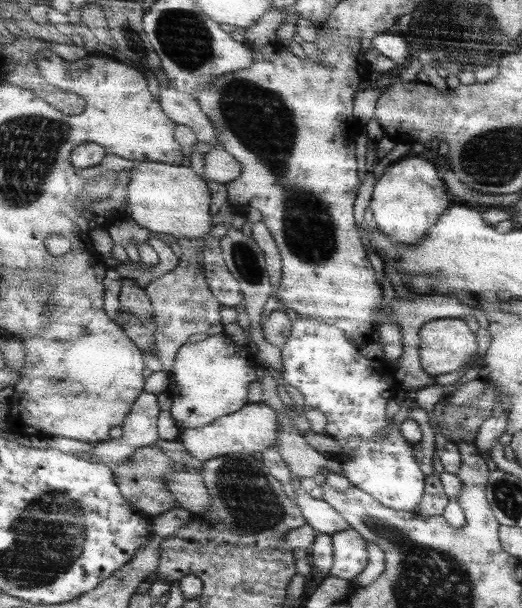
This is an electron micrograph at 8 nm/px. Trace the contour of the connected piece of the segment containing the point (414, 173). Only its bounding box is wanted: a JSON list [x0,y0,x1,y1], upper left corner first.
[371,158,451,246]

